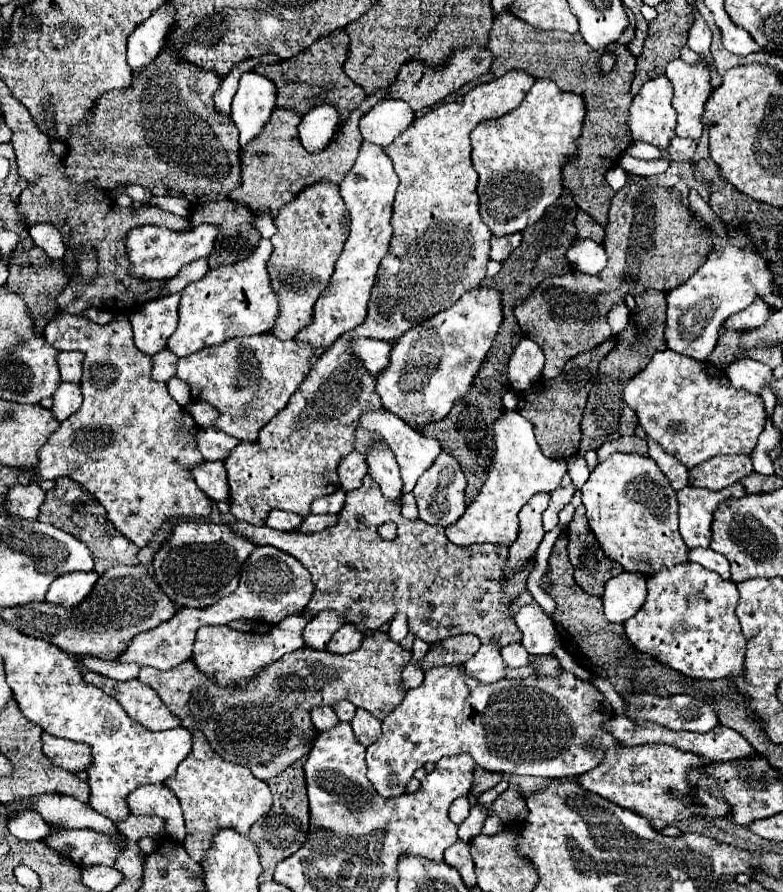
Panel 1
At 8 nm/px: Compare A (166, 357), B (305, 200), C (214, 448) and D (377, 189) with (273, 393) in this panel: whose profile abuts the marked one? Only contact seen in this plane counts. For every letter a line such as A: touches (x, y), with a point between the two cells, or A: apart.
A: touches (176, 367)
B: touches (280, 338)
C: touches (226, 432)
D: touches (305, 342)

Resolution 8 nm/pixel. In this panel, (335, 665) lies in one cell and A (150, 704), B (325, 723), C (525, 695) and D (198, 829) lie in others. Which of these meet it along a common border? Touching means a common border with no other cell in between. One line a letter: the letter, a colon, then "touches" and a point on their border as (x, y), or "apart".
A: touches (160, 700)
B: touches (311, 719)
C: touches (395, 707)
D: touches (226, 760)

